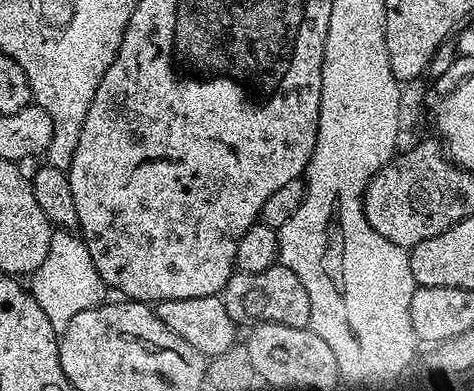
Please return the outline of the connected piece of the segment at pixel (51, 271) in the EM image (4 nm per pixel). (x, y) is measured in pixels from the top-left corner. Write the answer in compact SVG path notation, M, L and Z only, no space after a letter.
M69 230L54 231L47 258L43 258L43 264L33 271L32 280L31 291L35 302L39 302L39 310L47 314L47 322L51 322L58 334L64 332L75 314L83 314L83 310L91 310L107 300L107 285L99 270L95 270L95 262L91 262L85 241Z

